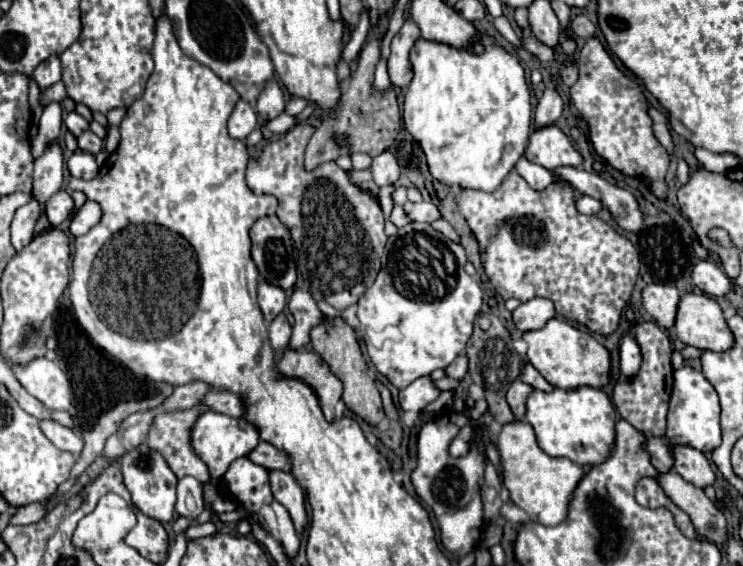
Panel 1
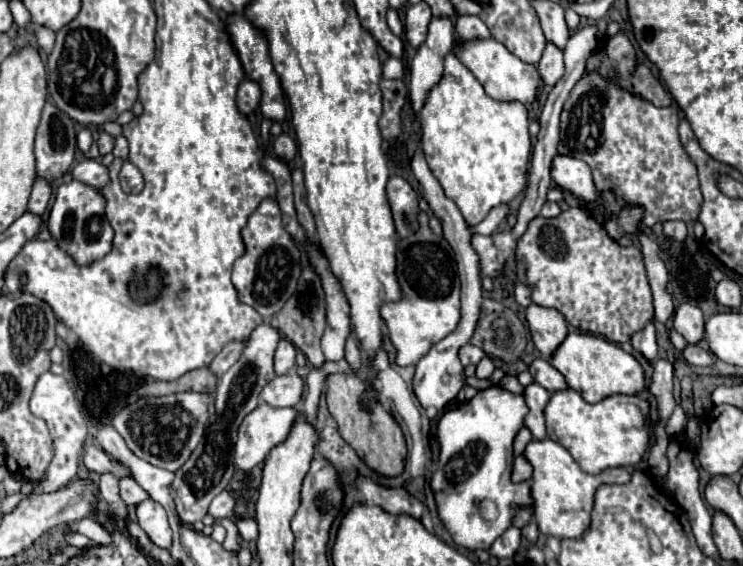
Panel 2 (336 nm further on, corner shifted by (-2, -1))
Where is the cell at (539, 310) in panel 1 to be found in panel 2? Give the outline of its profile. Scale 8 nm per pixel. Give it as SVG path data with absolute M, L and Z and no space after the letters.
M535 303L527 307L527 323L535 347L541 351L543 359L551 359L557 347L567 337L567 321L557 309L543 309Z

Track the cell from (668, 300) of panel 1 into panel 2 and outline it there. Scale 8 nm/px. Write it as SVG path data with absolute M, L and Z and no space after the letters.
M679 305L673 315L673 327L687 343L699 343L705 337L705 317L695 305Z

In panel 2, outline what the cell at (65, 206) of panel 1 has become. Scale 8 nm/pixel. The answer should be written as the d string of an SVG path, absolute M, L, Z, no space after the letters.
M73 179L57 187L55 203L47 219L47 229L51 233L51 239L57 241L59 249L63 249L77 265L91 265L111 251L113 227L105 217L105 199L99 189L81 181Z

